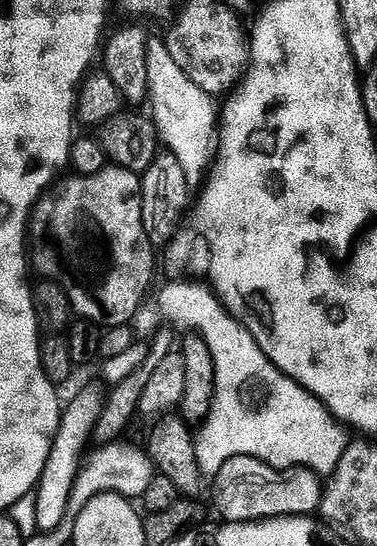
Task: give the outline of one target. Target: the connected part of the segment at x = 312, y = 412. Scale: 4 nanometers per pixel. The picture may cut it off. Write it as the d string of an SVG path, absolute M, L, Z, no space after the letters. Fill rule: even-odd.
M234 317L231 322L226 322L226 334L222 334L222 342L214 342L212 360L215 366L213 402L210 405L210 413L207 414L204 421L201 423L200 428L202 428L202 431L197 431L196 441L194 443L196 456L198 457L198 467L202 469L203 475L213 476L217 474L218 470L228 459L235 458L241 454L251 454L254 458L259 458L270 466L279 468L307 468L317 471L320 476L333 474L334 470L340 464L340 460L344 456L348 445L348 437L346 438L345 434L347 431L344 429L343 423L331 414L330 409L327 408L316 395L308 393L299 382L292 380L287 374L282 372L280 368L276 368L276 364L272 364L272 360L268 360L266 353L259 348L256 344L256 340L250 335L249 329L247 329L239 319Z

